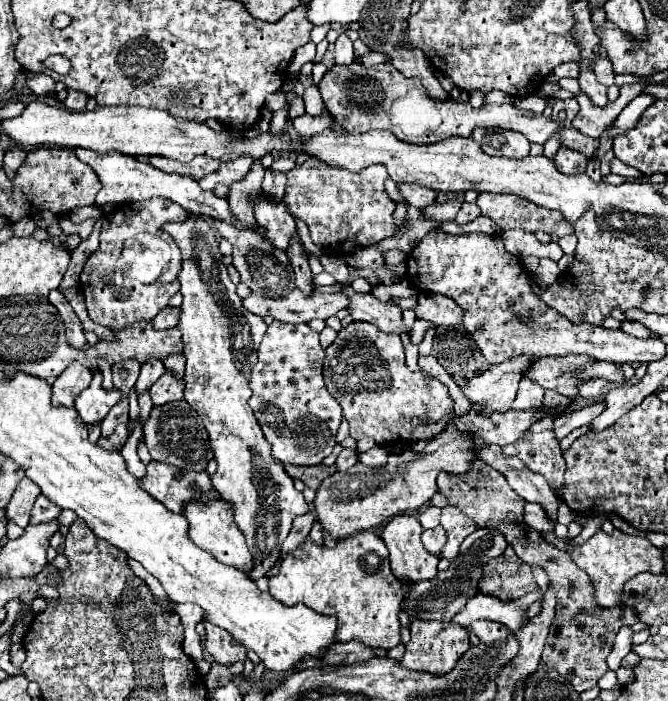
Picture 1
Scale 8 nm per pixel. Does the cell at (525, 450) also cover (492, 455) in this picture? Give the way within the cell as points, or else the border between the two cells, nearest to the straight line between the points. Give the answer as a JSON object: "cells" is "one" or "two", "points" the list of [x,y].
{"cells":"two","points":[[503,447],[503,453],[506,456],[517,456],[533,473],[541,474],[548,483]]}

